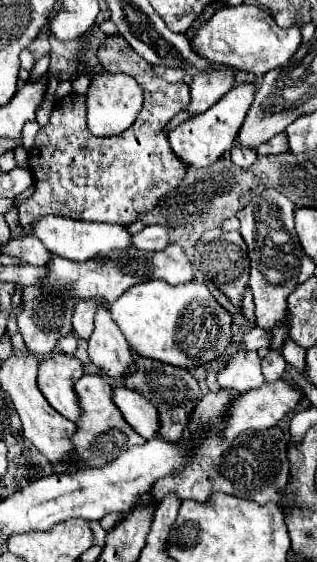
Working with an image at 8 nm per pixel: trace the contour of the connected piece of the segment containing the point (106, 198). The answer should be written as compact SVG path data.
M107 36L107 46L99 50L99 60L107 72L123 72L133 76L145 92L143 108L125 132L111 138L97 138L85 122L85 96L69 94L51 110L51 122L39 130L33 152L29 154L35 178L35 194L19 206L19 222L25 230L47 214L65 216L87 222L113 222L129 226L141 214L151 212L159 198L175 190L185 178L187 166L173 158L163 126L189 104L189 88L185 82L167 84L129 48L125 38Z

